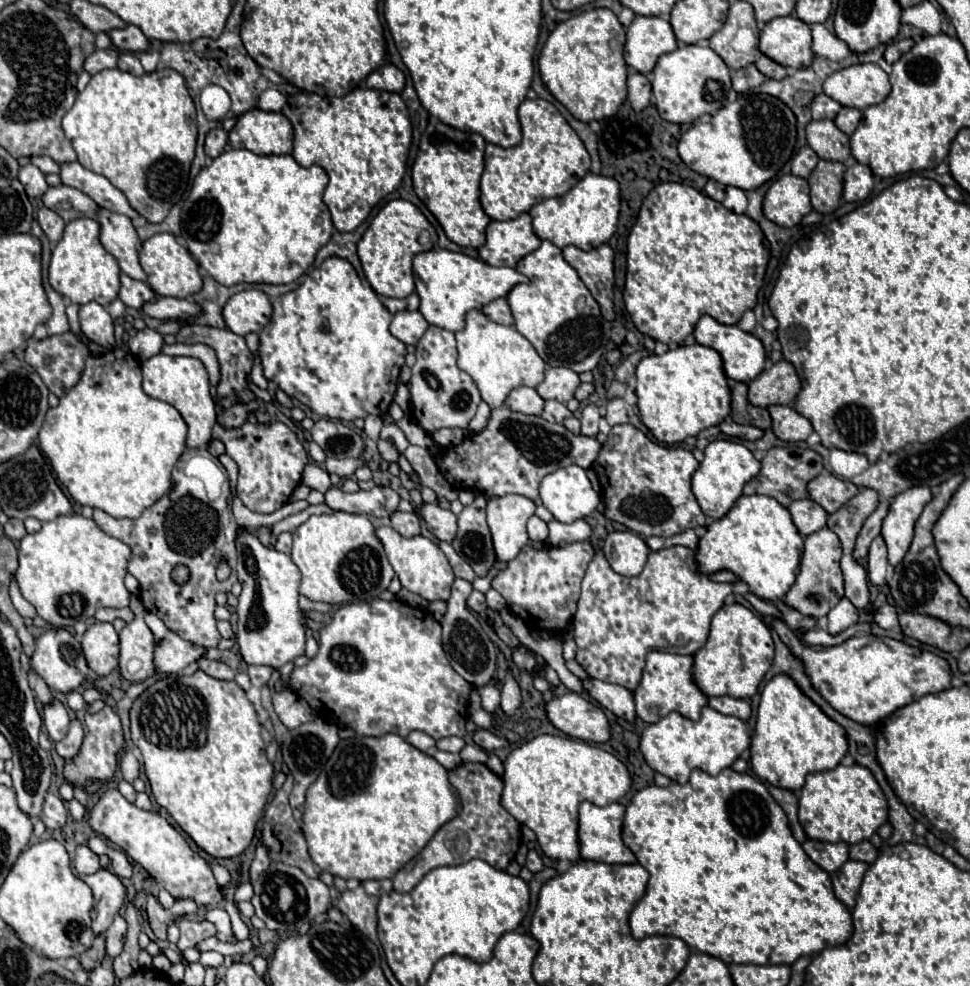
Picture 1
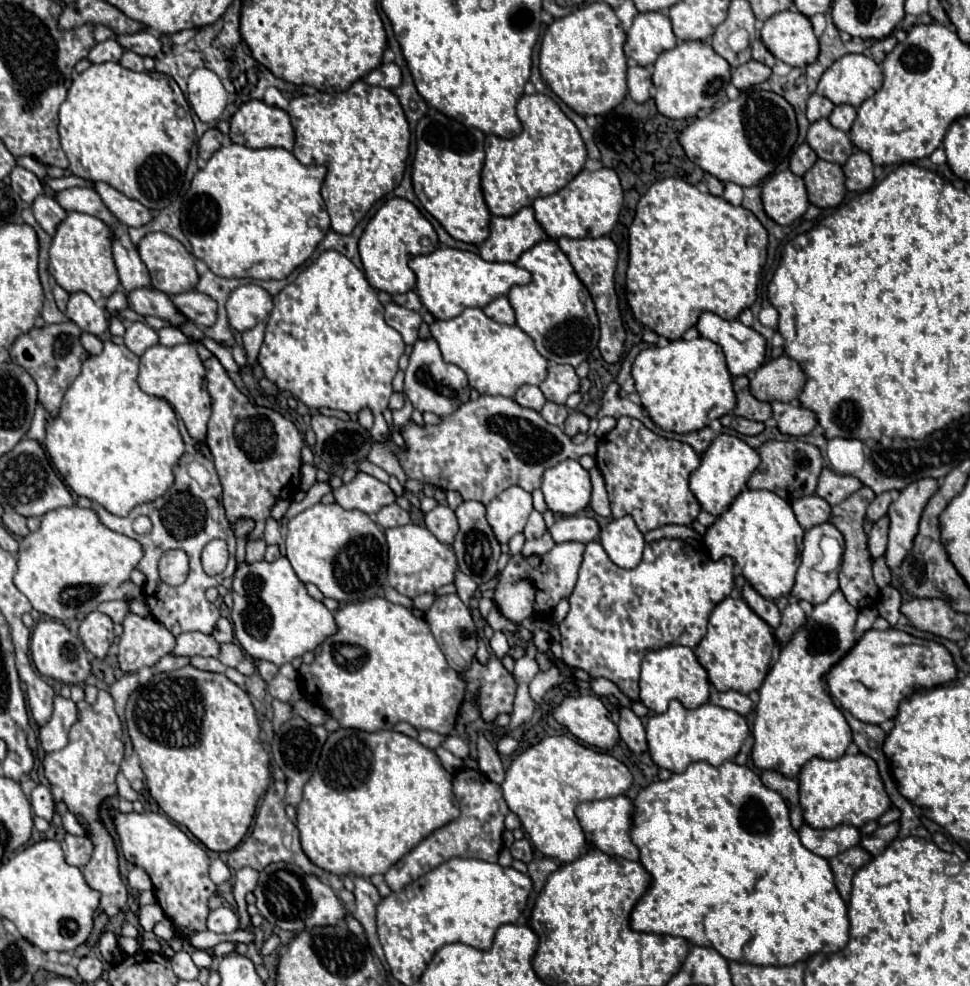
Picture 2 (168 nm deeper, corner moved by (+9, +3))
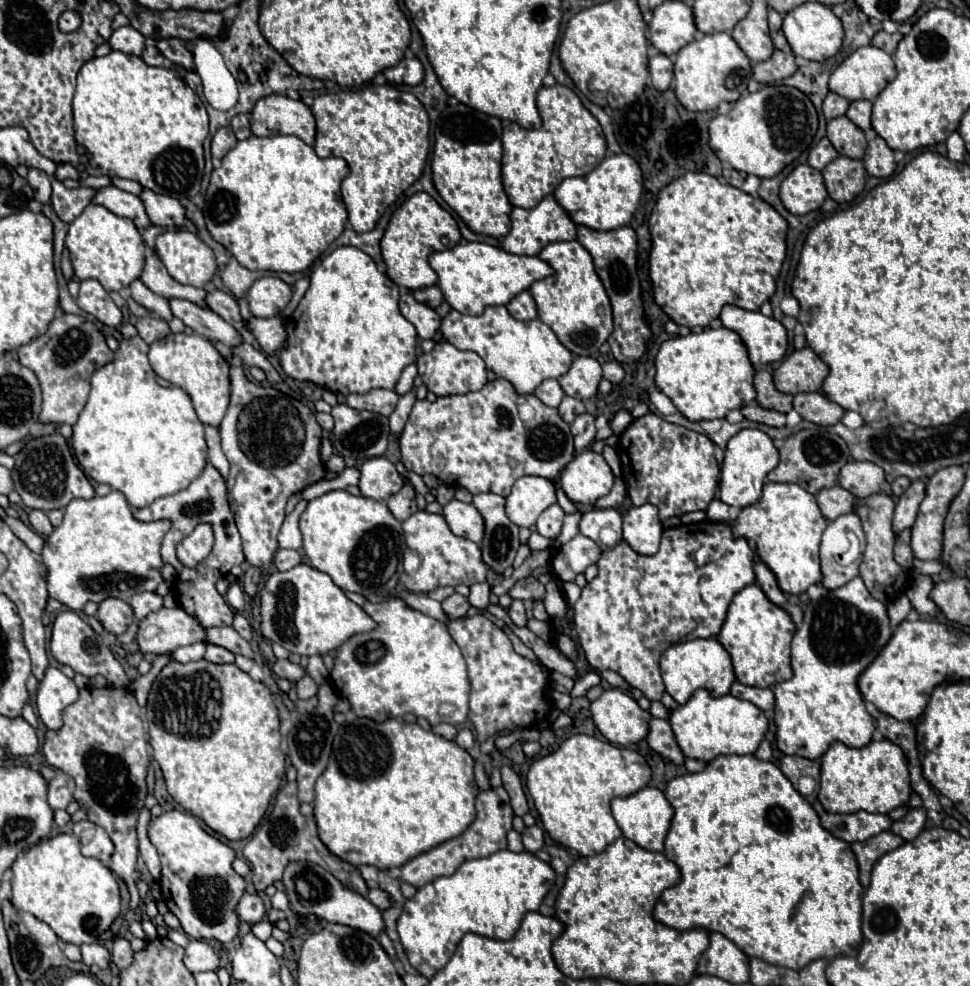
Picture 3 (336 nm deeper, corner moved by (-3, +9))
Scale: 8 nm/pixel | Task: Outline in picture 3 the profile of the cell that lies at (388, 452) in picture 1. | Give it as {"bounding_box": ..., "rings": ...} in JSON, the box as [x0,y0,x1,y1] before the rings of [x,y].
{"bounding_box":[280,247,416,395],"rings":[[[338,247],[310,275],[310,289],[286,323],[288,347],[280,353],[280,365],[286,375],[298,381],[326,385],[344,395],[368,393],[370,389],[394,389],[406,365],[416,361],[416,327],[406,321],[398,309],[398,285],[382,275],[370,255],[354,247]]]}

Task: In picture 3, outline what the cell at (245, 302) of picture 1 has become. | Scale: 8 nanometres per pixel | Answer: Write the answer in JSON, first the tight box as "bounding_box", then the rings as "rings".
{"bounding_box":[246,277,292,317],"rings":[[[262,277],[254,281],[246,299],[254,317],[276,317],[292,299],[292,289],[278,277]]]}

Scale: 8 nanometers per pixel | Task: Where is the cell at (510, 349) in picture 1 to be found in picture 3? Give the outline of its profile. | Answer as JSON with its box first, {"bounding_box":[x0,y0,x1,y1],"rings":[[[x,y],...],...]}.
{"bounding_box":[440,305,572,393],"rings":[[[504,305],[488,307],[484,315],[478,317],[462,315],[452,309],[442,319],[440,331],[444,339],[454,347],[478,353],[484,359],[486,367],[494,371],[496,377],[510,381],[518,393],[534,393],[534,389],[544,379],[558,379],[572,365],[572,353],[558,341],[556,333],[546,323],[540,319],[518,321],[508,313]]]}

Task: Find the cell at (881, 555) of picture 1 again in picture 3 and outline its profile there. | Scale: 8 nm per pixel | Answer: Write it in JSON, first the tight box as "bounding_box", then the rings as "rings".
{"bounding_box":[894,481,926,533],"rings":[[[912,481],[912,485],[898,497],[894,511],[894,531],[900,533],[906,527],[912,527],[918,515],[918,507],[926,495],[926,481]]]}

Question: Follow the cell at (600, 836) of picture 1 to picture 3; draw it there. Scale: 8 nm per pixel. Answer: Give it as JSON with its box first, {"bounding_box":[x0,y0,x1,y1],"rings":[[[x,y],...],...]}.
{"bounding_box":[612,787,674,851],"rings":[[[644,787],[638,793],[624,797],[624,799],[614,799],[612,801],[612,815],[622,829],[622,835],[636,841],[640,847],[648,851],[662,851],[664,849],[664,839],[670,829],[670,821],[674,817],[674,809],[670,801],[664,797],[664,793],[656,787]]]}

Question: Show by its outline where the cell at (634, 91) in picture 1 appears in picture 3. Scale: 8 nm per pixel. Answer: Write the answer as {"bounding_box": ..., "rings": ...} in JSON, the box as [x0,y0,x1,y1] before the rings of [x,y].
{"bounding_box":[648,55,672,91],"rings":[[[656,55],[650,59],[648,63],[648,69],[650,69],[650,77],[652,77],[652,85],[658,89],[658,91],[666,91],[672,83],[672,59],[668,55]]]}

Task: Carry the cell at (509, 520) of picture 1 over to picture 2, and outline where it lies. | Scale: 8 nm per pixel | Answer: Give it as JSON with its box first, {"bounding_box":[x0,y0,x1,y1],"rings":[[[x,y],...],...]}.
{"bounding_box":[486,487,532,545],"rings":[[[508,487],[486,505],[486,519],[502,545],[524,529],[530,513],[532,497],[520,487]]]}

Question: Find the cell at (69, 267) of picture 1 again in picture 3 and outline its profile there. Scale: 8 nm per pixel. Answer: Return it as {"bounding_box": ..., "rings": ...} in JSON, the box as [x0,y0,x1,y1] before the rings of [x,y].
{"bounding_box":[66,203,144,291],"rings":[[[90,203],[72,223],[66,235],[66,247],[70,249],[70,261],[74,267],[74,275],[84,279],[98,279],[106,291],[120,291],[128,287],[134,279],[140,277],[144,269],[144,241],[138,233],[136,225],[118,217],[102,205]]]}

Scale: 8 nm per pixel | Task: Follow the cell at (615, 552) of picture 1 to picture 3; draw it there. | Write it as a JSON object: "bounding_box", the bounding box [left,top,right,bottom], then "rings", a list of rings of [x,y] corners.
{"bounding_box":[624,503,662,555],"rings":[[[646,503],[632,507],[624,515],[624,541],[640,555],[658,553],[662,537],[662,523],[658,519],[658,507]]]}

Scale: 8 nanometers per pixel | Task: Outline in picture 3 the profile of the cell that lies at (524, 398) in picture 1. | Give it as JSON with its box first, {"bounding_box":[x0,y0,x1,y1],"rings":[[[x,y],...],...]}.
{"bounding_box":[534,379,564,407],"rings":[[[546,379],[546,381],[534,391],[534,395],[536,395],[544,405],[548,405],[548,407],[558,407],[560,401],[562,401],[562,397],[564,397],[564,391],[562,391],[562,387],[560,387],[560,383],[558,383],[556,379]]]}

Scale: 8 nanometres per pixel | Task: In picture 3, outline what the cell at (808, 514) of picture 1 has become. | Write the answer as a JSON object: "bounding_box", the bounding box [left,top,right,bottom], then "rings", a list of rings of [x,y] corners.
{"bounding_box":[816,485,856,521],"rings":[[[840,485],[822,489],[822,493],[816,495],[816,501],[828,521],[834,521],[836,517],[840,517],[844,513],[850,513],[856,507],[856,497],[850,491],[842,489]]]}

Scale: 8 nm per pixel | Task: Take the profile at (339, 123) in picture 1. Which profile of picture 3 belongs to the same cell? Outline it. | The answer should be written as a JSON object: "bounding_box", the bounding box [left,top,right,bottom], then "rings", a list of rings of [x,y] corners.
{"bounding_box":[312,85,430,231],"rings":[[[370,85],[358,91],[340,91],[332,95],[320,95],[314,99],[312,113],[316,117],[316,145],[318,157],[342,157],[348,161],[350,175],[342,181],[342,199],[348,209],[348,221],[354,231],[370,231],[382,217],[382,213],[406,191],[426,165],[430,151],[430,119],[424,105],[406,91],[398,91],[392,85]]]}

